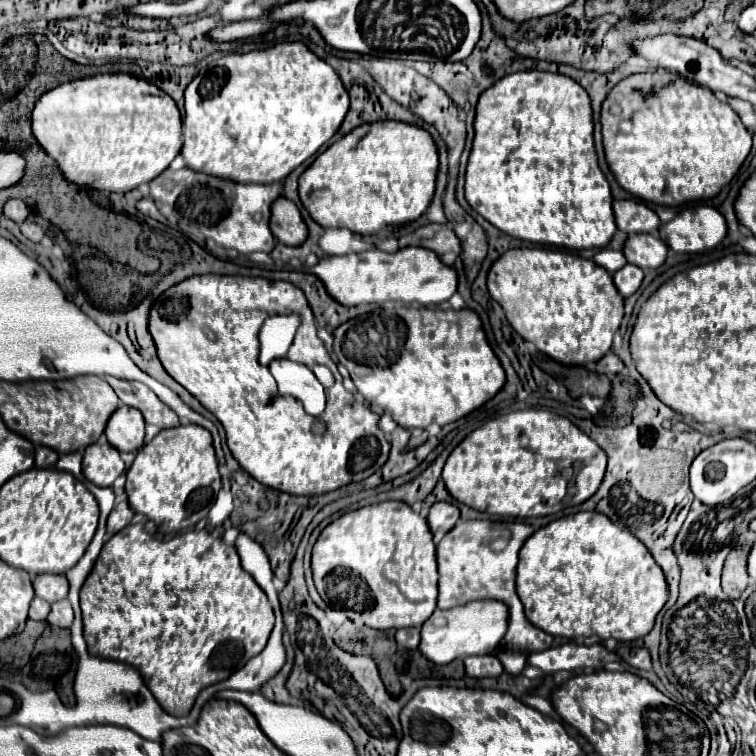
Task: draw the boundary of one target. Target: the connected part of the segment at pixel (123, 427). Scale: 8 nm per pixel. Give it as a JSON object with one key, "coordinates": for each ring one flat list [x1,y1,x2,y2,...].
{"coordinates":[[121,404,109,418,105,436,119,452,135,452,145,440,145,420,137,408]]}

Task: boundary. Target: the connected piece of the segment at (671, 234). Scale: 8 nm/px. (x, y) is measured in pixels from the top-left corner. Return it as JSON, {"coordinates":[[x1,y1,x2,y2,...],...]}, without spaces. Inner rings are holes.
{"coordinates":[[695,204,663,224,659,236,675,252,699,254,713,250,723,242,727,236,727,222,719,210]]}

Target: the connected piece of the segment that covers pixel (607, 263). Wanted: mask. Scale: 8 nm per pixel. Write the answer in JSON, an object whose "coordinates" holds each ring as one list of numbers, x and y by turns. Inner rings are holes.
{"coordinates":[[601,250,601,252,597,252,595,254,595,262,599,266,605,266,605,270,609,270,611,274,621,270,627,264,623,252,615,252,615,250]]}

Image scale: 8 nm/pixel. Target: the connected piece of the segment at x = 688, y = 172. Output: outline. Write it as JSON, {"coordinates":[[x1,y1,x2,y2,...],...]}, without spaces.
{"coordinates":[[645,72,621,80,603,102,601,124,605,156,621,188,639,200,663,206,681,206,717,196,751,152,751,134,729,102,717,100,709,88,683,80,673,72]]}

